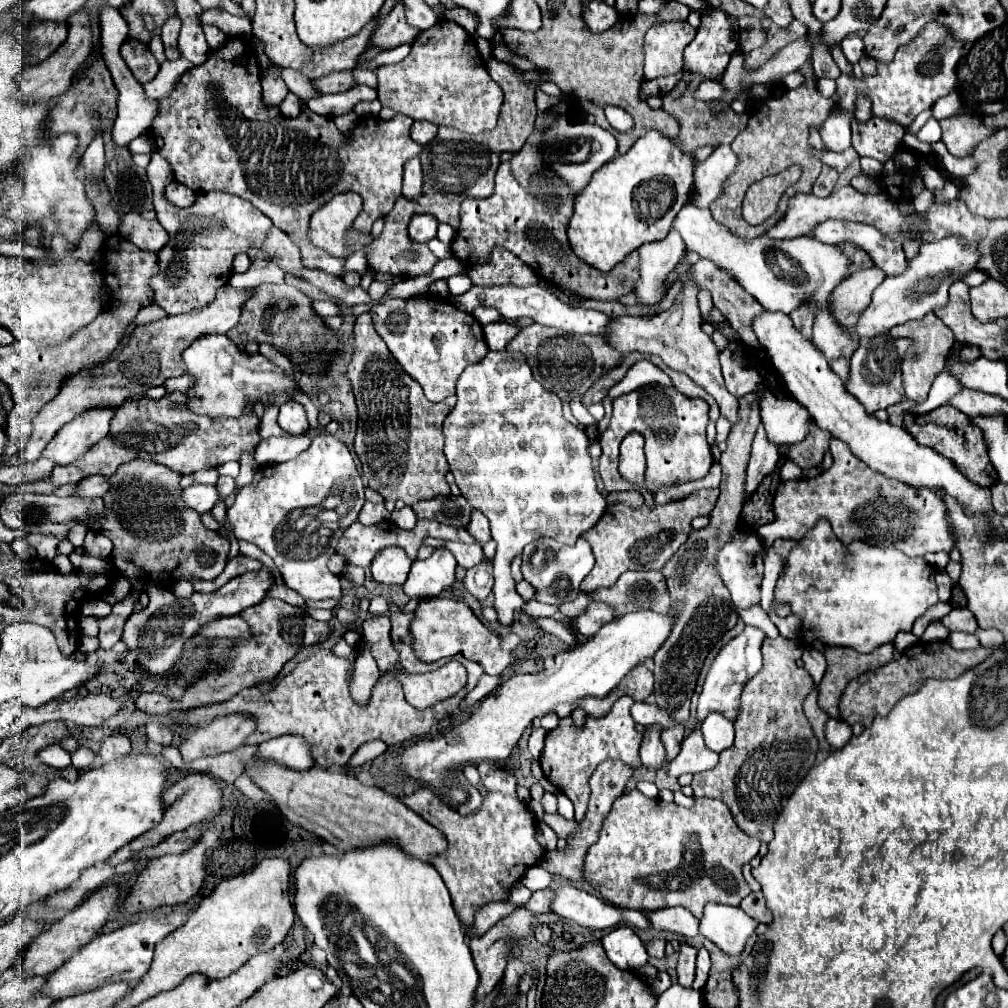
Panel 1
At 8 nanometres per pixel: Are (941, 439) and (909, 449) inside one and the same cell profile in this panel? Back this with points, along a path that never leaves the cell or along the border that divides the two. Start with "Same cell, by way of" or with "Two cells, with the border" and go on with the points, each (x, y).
Two cells, with the border (904, 426), (921, 446), (928, 446), (937, 454), (951, 460), (957, 467), (957, 470), (974, 485), (978, 484), (980, 487), (990, 489)

